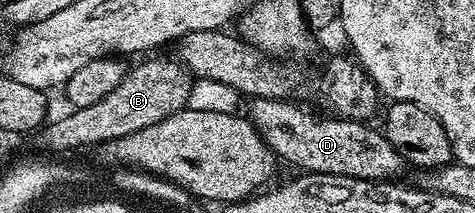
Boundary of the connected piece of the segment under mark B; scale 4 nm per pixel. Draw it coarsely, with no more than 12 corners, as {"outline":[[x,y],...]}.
{"outline":[[181,61],[130,66],[96,104],[33,131],[38,150],[101,147],[187,109]]}

